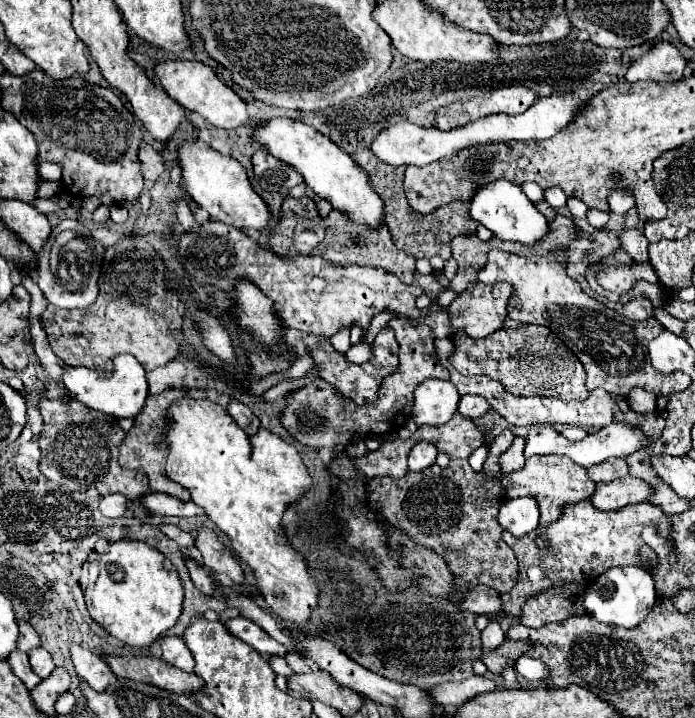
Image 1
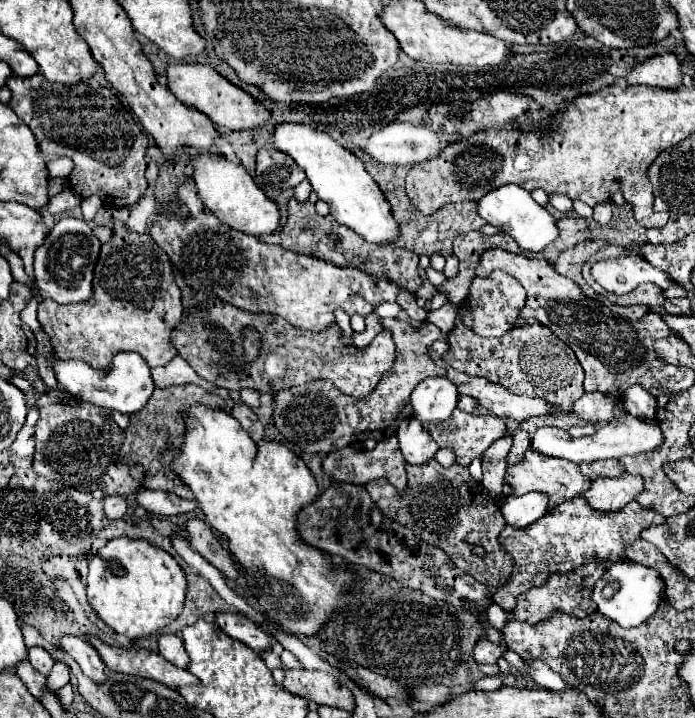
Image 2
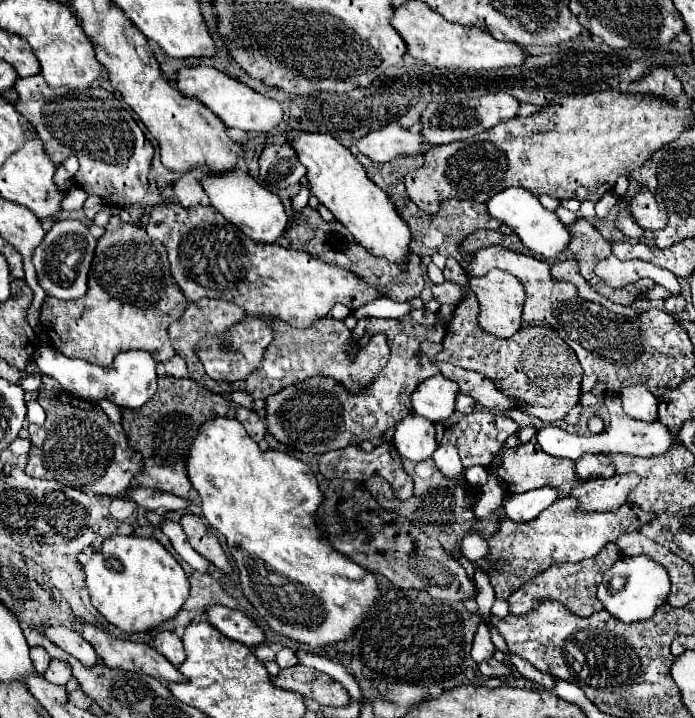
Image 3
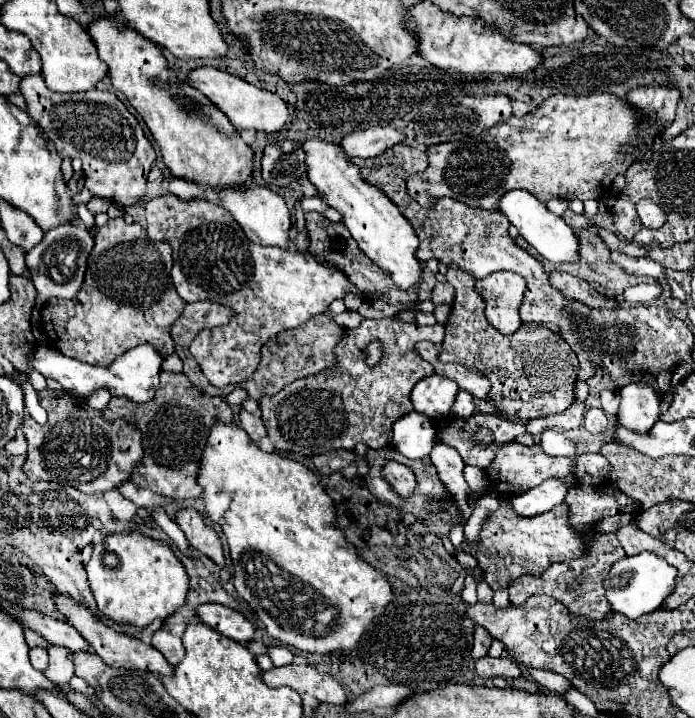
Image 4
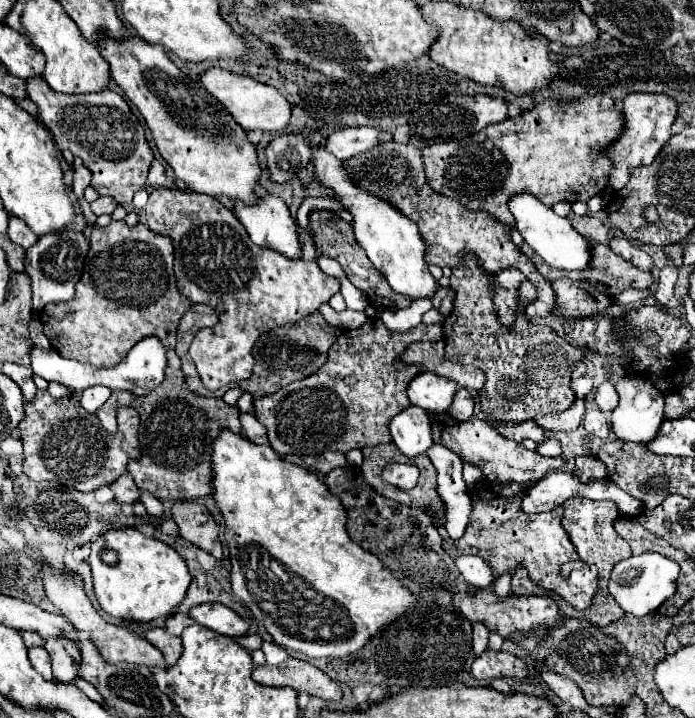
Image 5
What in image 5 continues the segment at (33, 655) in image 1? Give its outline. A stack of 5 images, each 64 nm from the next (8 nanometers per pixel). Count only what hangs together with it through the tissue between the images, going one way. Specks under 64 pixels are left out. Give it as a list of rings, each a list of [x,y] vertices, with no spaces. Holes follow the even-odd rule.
[[[38,646],[38,648],[30,648],[28,654],[30,654],[30,662],[32,662],[32,666],[34,666],[40,674],[44,674],[46,678],[52,678],[52,672],[50,672],[50,656],[48,656],[46,648],[42,648],[42,646]]]

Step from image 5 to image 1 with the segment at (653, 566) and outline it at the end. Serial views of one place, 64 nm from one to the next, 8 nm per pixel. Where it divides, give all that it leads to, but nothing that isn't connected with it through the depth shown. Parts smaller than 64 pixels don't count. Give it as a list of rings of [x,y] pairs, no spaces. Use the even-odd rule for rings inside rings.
[[[632,566],[606,570],[588,584],[584,594],[584,608],[592,618],[600,620],[602,624],[612,624],[620,628],[636,628],[636,624],[640,624],[640,620],[648,616],[654,602],[656,602],[656,588],[652,584],[650,572]]]

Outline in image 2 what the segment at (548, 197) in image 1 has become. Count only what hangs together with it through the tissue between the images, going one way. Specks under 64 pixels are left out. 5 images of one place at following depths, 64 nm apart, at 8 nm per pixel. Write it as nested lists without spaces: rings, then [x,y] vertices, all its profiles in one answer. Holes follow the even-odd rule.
[[[550,194],[550,204],[552,204],[556,210],[560,210],[560,212],[572,210],[572,200],[570,200],[568,196],[564,196],[564,194]]]

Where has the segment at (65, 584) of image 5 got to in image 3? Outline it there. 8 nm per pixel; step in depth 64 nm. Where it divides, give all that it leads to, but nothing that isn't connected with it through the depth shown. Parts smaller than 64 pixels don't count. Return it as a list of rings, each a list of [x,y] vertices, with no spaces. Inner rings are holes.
[[[80,624],[80,634],[94,646],[96,654],[108,668],[140,672],[164,682],[188,680],[182,672],[178,672],[176,666],[172,666],[160,652],[156,652],[148,644],[110,638],[106,632],[92,624]]]

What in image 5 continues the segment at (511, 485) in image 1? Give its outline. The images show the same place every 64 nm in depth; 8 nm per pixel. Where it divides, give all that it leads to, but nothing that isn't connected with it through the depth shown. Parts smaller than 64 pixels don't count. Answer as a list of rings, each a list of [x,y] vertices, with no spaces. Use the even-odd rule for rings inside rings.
[[[430,414],[430,420],[432,420],[434,442],[448,446],[462,460],[480,466],[484,476],[494,484],[516,482],[516,484],[528,486],[542,480],[548,472],[562,470],[566,466],[564,458],[546,458],[546,456],[540,456],[536,450],[526,450],[520,442],[502,438],[494,426],[490,426],[486,420],[480,420],[476,416],[472,416],[466,422],[458,422],[458,420],[452,420],[452,416],[448,414]]]

